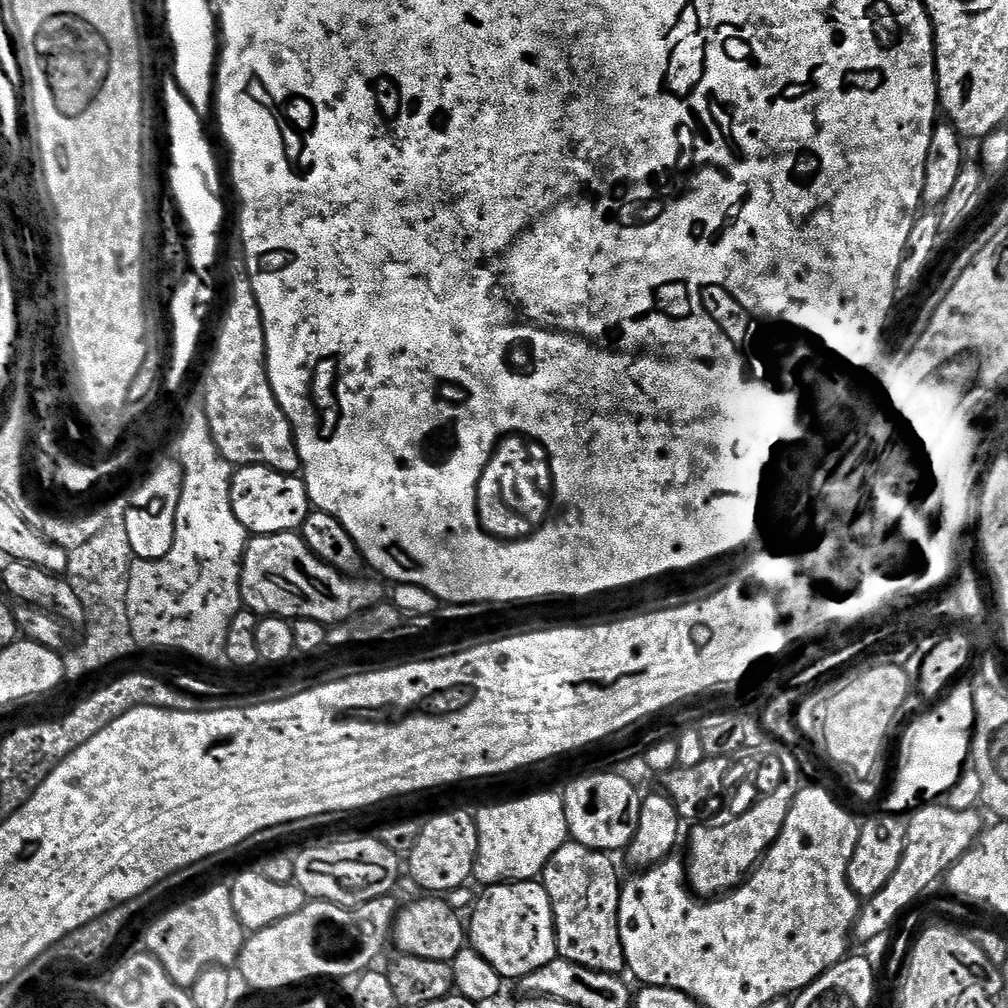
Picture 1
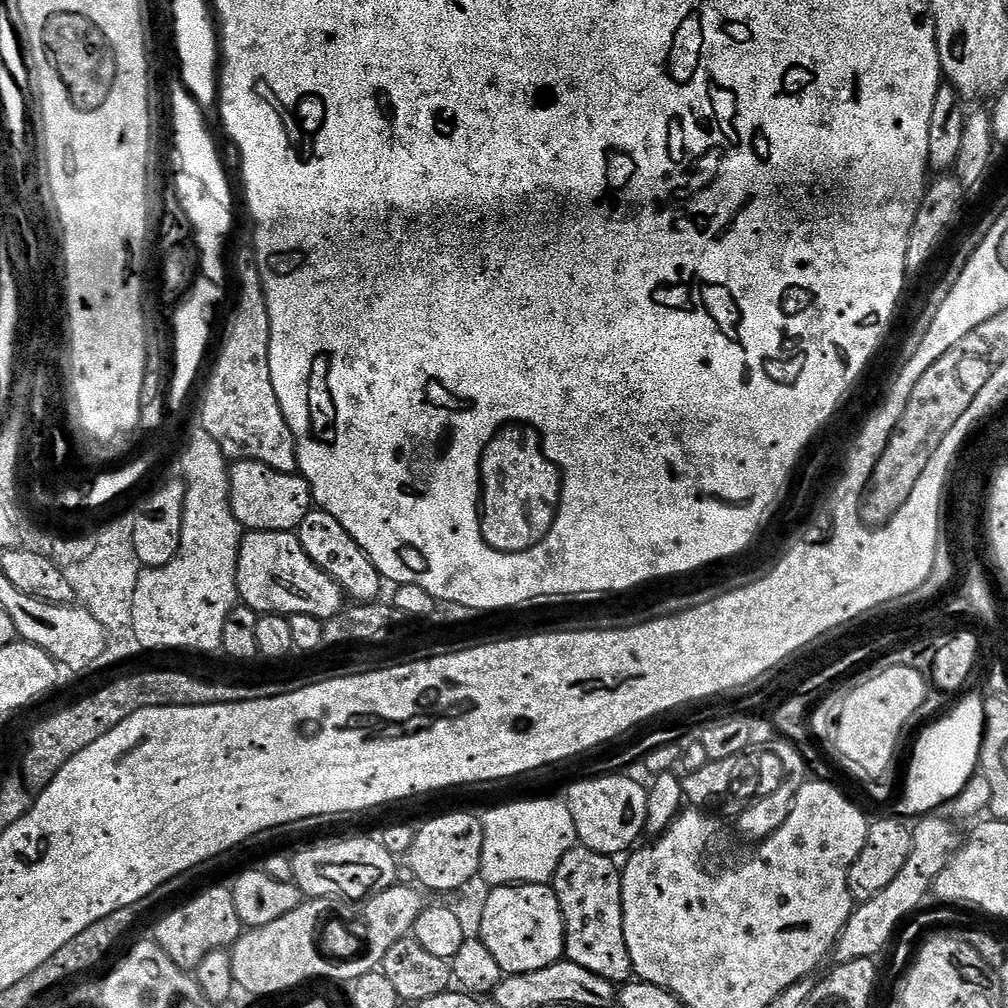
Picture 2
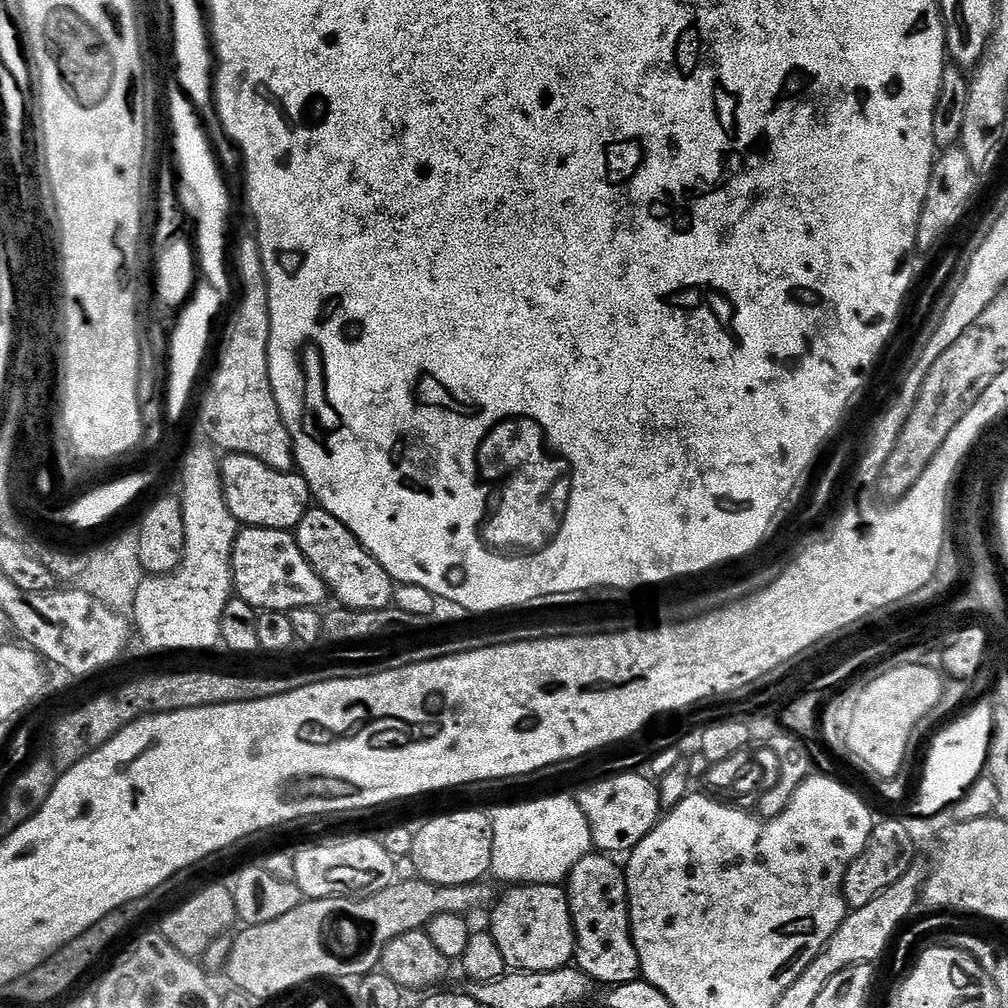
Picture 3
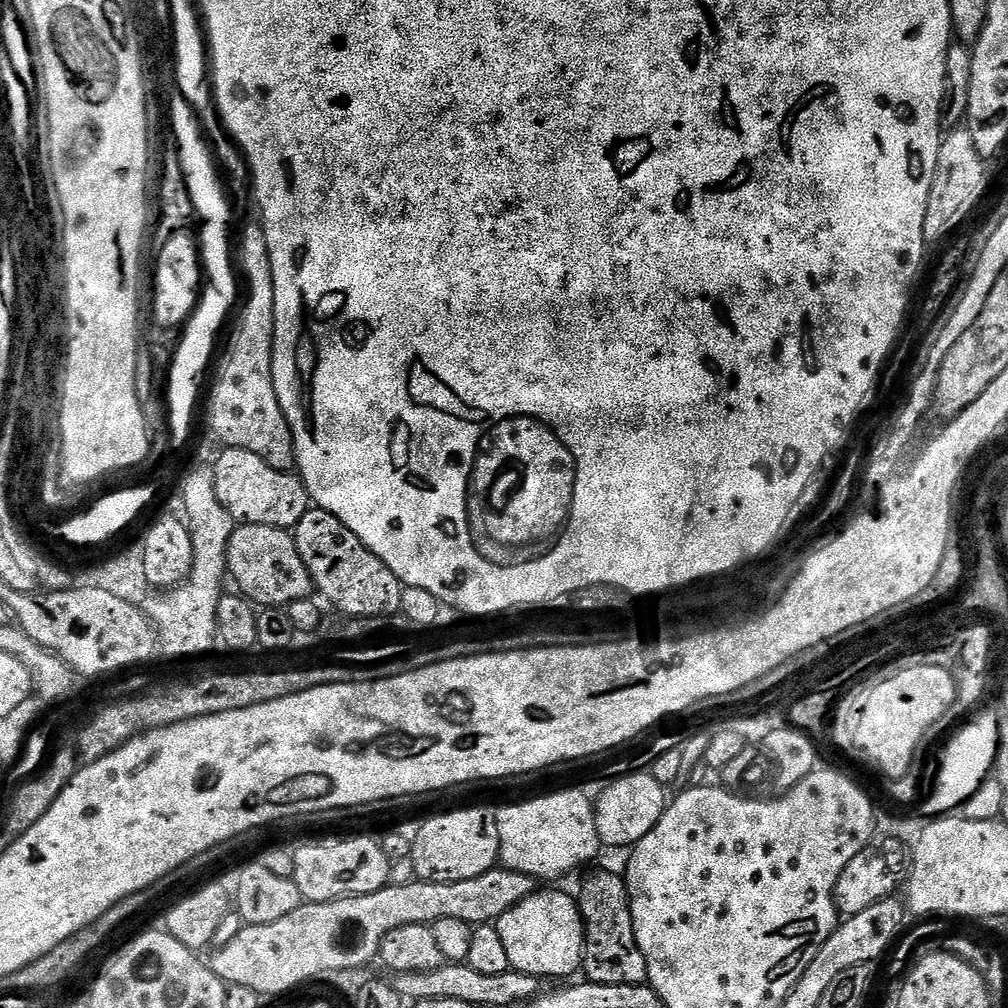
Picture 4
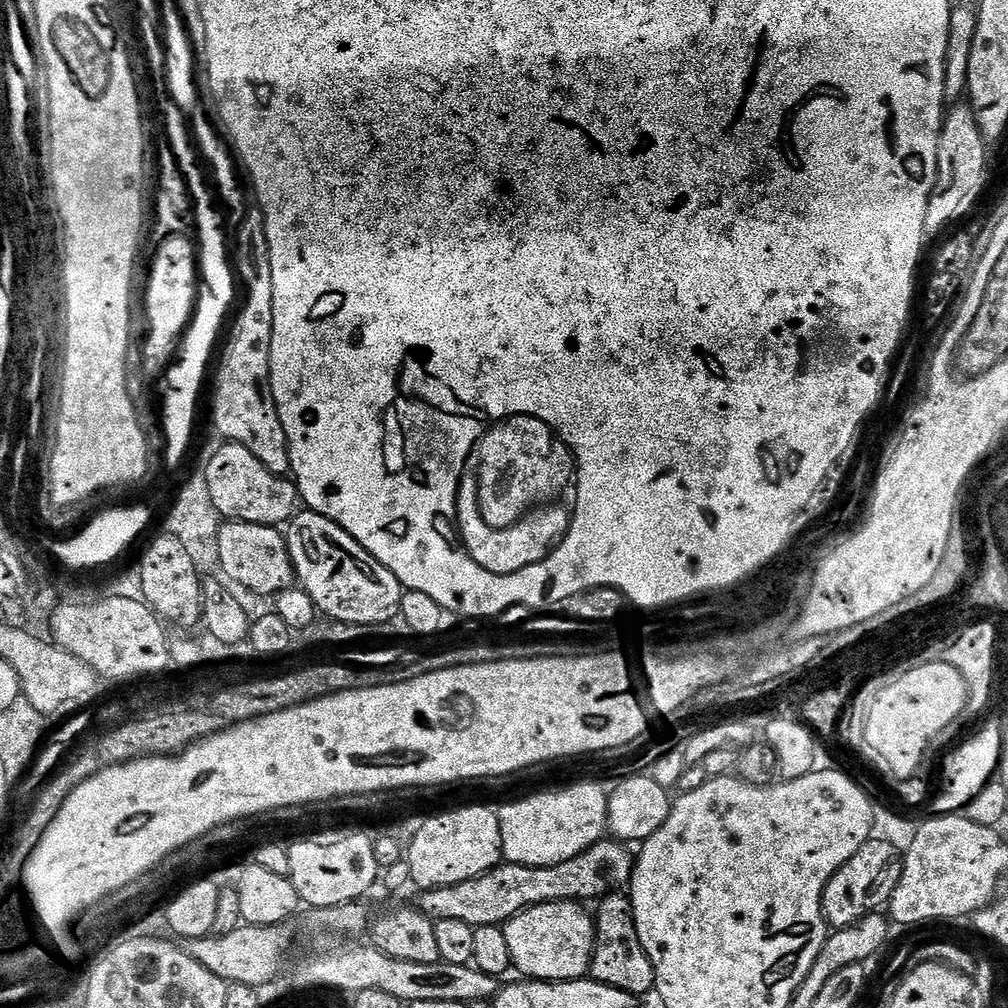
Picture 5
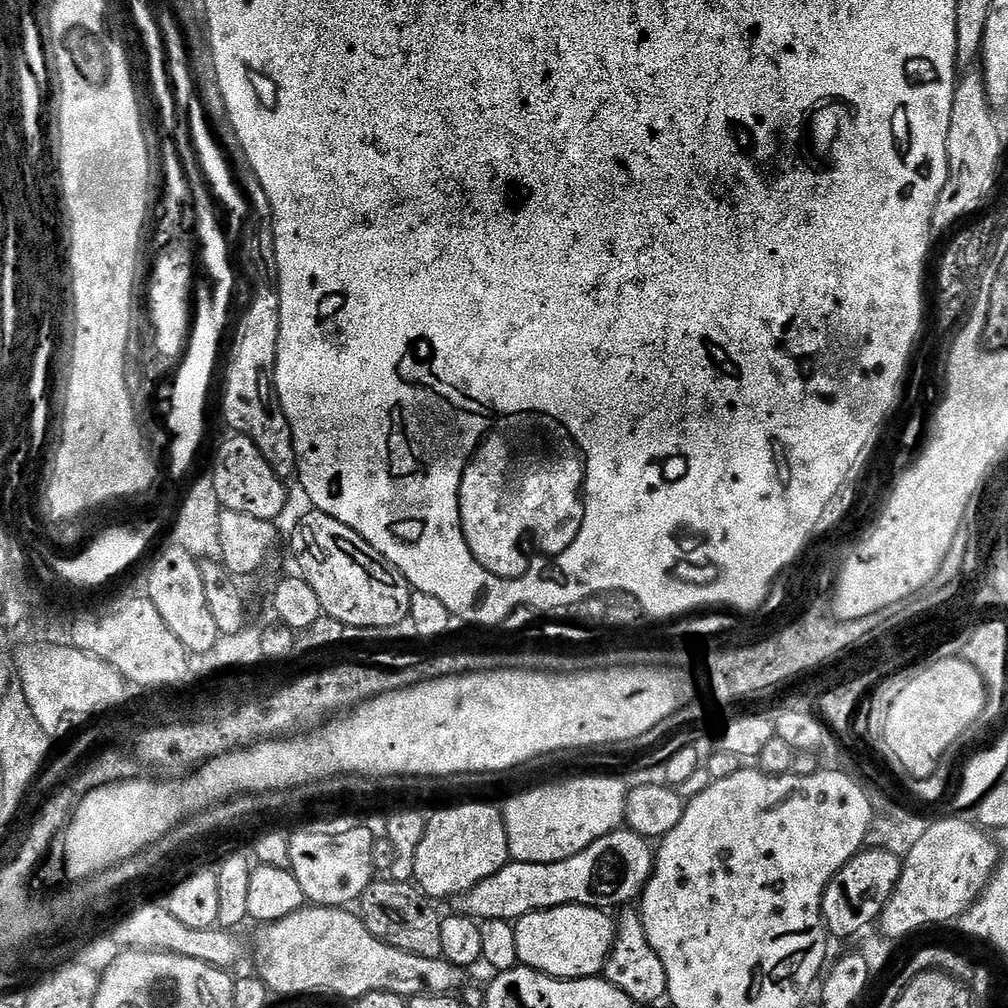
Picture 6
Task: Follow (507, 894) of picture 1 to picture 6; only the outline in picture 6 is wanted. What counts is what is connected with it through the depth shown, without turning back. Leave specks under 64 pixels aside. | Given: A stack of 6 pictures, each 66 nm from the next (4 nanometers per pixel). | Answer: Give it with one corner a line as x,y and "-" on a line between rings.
581,904
531,912
515,921
514,927
520,964
559,980
599,977
616,941
613,917
605,909
587,908

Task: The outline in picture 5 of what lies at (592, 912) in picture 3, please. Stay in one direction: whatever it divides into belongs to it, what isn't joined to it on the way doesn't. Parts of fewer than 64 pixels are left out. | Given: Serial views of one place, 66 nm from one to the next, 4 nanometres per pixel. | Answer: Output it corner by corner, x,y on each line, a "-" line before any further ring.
617,890
603,897
598,907
600,909
595,909
594,912
596,949
592,951
591,979
606,986
614,986
618,990
626,990
637,998
643,998
647,992
651,993
655,989
656,975
646,950
642,950
642,942
638,942
631,899
623,891

